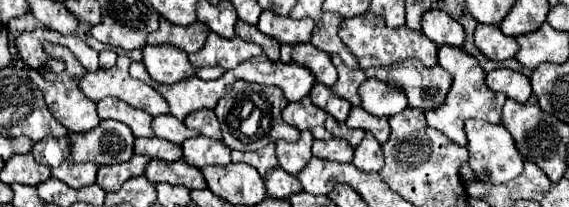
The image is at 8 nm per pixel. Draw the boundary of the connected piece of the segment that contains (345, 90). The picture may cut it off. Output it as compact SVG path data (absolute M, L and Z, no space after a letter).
M330 56L330 58L332 58L332 62L334 62L336 70L338 70L338 80L336 80L336 84L332 84L332 92L336 96L346 98L352 106L360 106L358 86L364 80L368 80L366 74L364 74L364 70L352 70L352 68L344 66L342 60L340 60L340 56Z

